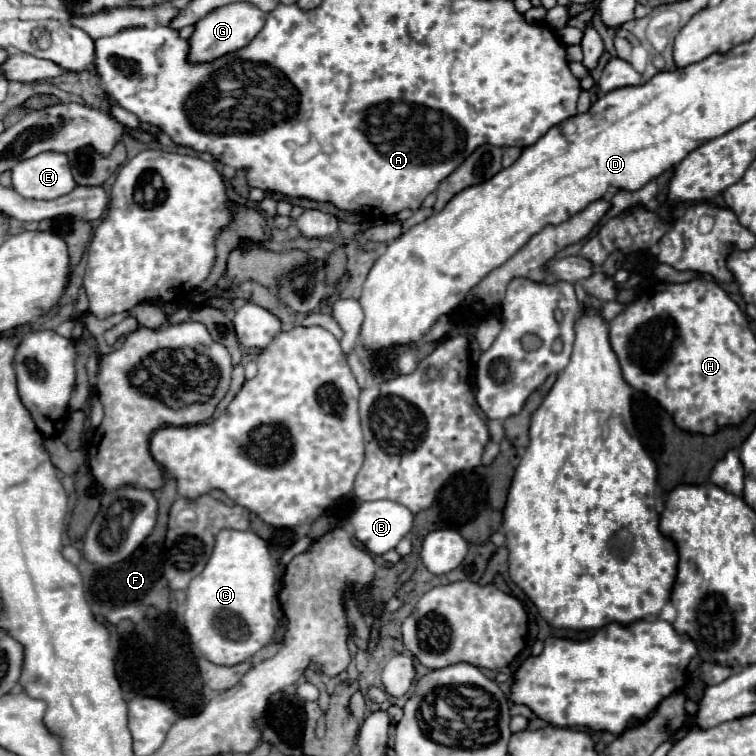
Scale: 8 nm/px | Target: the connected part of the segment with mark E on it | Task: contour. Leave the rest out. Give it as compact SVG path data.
M44 152L12 168L12 186L24 198L54 200L74 190L70 162L64 154Z

